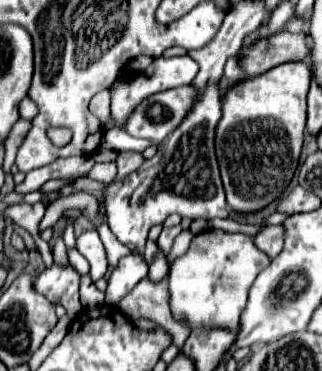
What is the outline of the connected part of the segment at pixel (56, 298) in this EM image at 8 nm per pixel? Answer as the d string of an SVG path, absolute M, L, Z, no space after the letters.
M54 262L48 270L44 270L40 276L34 278L34 288L54 304L62 304L70 320L74 320L82 312L78 294L80 274L74 266L70 264L62 266Z

